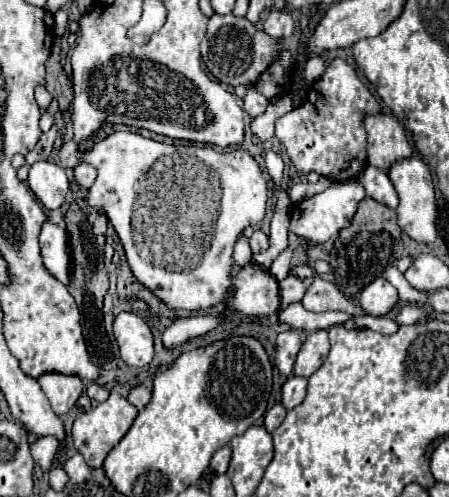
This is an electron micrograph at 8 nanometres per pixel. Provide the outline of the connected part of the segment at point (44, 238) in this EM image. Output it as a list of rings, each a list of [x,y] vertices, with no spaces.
[[[45,222],[41,230],[41,254],[45,268],[53,274],[59,282],[69,284],[69,246],[67,246],[67,232],[53,222]]]

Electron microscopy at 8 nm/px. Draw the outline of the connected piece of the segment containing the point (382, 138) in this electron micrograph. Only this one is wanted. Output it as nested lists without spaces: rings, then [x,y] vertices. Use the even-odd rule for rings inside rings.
[[[377,114],[365,118],[367,130],[367,162],[379,170],[391,168],[391,164],[405,160],[413,154],[405,128],[395,116]]]

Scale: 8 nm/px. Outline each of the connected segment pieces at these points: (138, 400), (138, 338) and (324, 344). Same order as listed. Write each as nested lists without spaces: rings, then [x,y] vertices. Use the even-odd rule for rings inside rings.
[[[135,386],[135,388],[129,392],[127,400],[129,400],[137,410],[143,410],[143,408],[149,404],[149,400],[151,400],[151,390],[145,388],[145,386]]]
[[[121,312],[115,318],[113,332],[121,358],[129,366],[147,366],[153,358],[153,336],[149,326],[135,312]]]
[[[315,330],[307,336],[307,340],[301,346],[301,352],[297,354],[293,374],[309,378],[327,358],[329,354],[329,338],[327,330]]]

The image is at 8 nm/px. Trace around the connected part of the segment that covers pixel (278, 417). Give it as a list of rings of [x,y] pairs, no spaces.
[[[275,404],[271,410],[267,410],[267,414],[265,414],[265,422],[263,422],[265,430],[267,430],[267,432],[273,432],[273,430],[283,422],[285,414],[287,414],[287,410],[283,408],[283,404]]]

